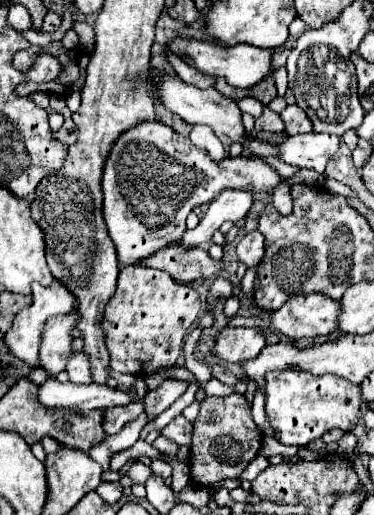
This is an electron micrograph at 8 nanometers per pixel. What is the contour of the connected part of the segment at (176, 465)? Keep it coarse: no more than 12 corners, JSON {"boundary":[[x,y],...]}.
{"boundary":[[165,455],[171,465],[171,488],[178,492],[189,482],[189,467]]}

